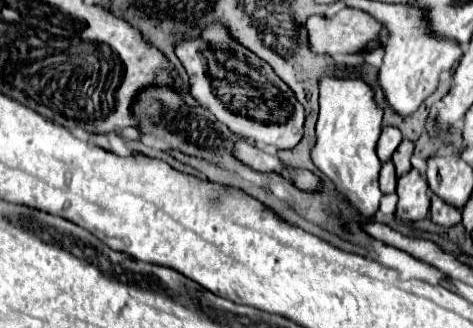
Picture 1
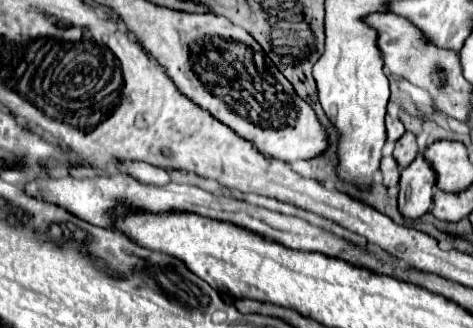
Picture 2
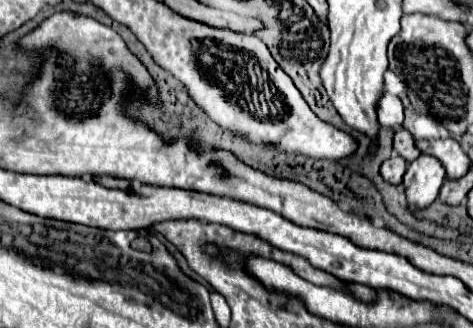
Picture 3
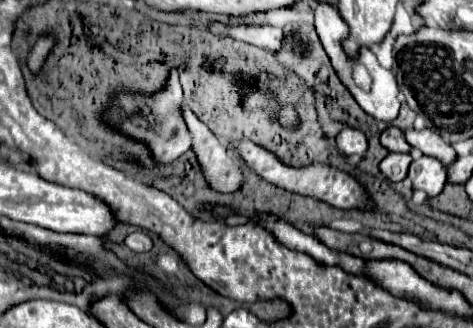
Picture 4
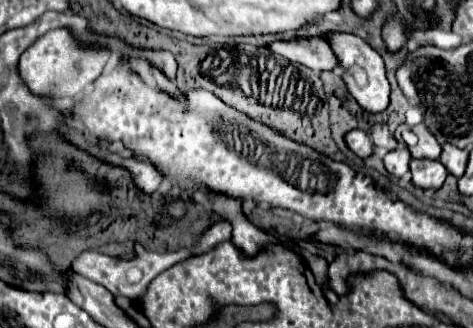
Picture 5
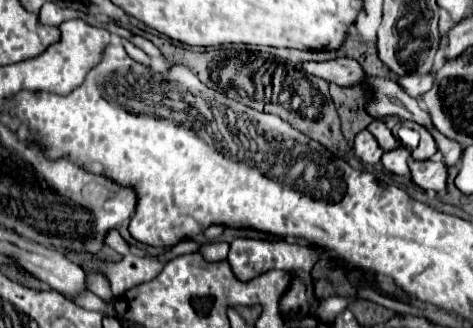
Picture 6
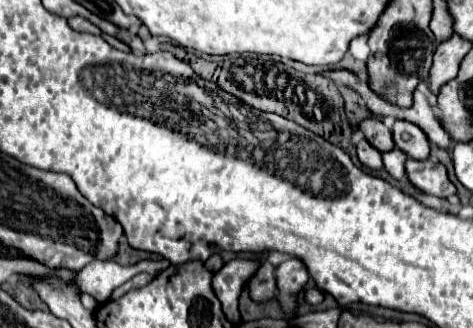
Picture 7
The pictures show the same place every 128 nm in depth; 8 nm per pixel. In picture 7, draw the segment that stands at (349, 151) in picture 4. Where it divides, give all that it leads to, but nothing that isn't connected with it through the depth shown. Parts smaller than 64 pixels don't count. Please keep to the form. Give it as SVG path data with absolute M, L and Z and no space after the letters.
M360 140L358 146L356 146L356 150L358 150L358 160L364 166L368 166L372 170L380 170L382 168L382 154L376 152L376 148L372 148L366 140Z

